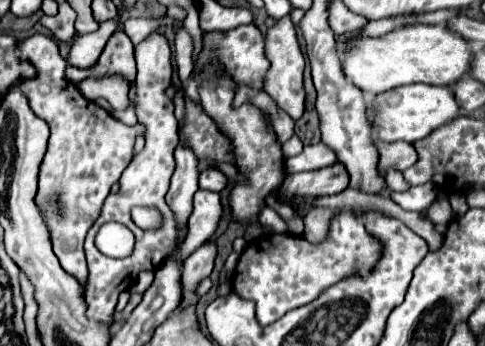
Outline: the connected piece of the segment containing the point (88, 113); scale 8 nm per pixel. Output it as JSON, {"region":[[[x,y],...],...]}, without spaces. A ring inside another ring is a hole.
{"region":[[[34,34],[28,40],[22,40],[18,50],[22,52],[22,58],[38,66],[38,76],[24,82],[24,92],[30,100],[30,108],[50,126],[48,152],[38,176],[36,204],[48,216],[52,250],[60,260],[60,266],[84,288],[88,282],[84,260],[86,232],[98,218],[110,186],[118,182],[122,170],[134,158],[136,136],[144,136],[146,128],[140,122],[136,126],[126,126],[96,102],[86,100],[76,84],[66,80],[66,60],[58,54],[58,44],[52,38]]]}

